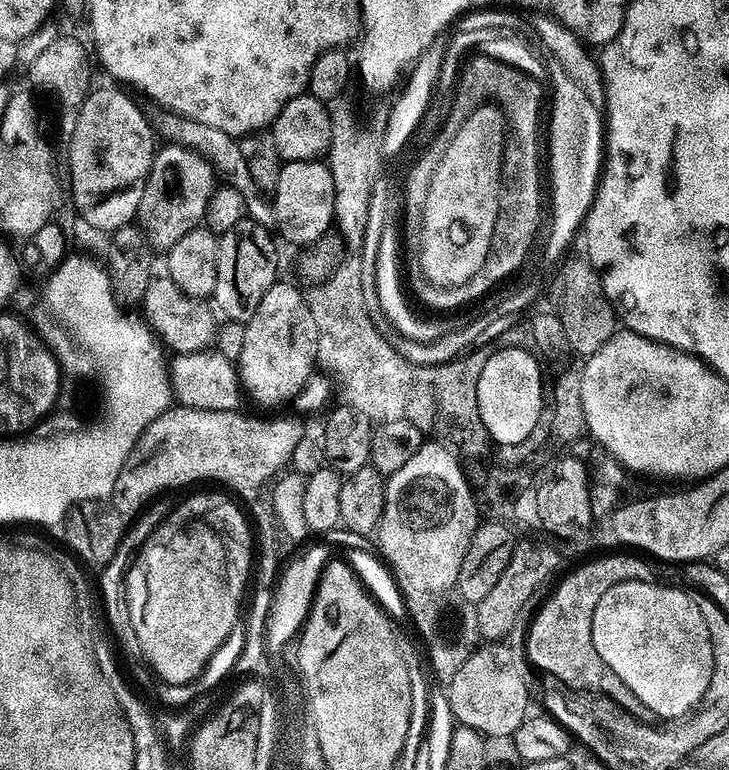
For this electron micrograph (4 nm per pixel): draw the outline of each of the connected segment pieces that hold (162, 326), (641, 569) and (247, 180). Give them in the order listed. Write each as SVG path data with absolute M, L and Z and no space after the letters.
M167 274L153 275L142 299L143 317L161 345L173 353L203 352L213 347L218 316L207 299L186 294Z
M624 550L616 551L620 552L588 560L573 572L559 577L560 585L549 594L548 601L537 610L530 624L526 654L538 669L554 676L563 687L574 692L603 694L620 709L640 720L646 710L633 691L617 675L609 672L593 646L594 606L598 606L598 598L607 596L610 586L646 580L650 576L647 559Z
M161 111L160 115L160 128L158 124L158 132L165 137L165 141L173 142L176 144L185 144L188 148L195 149L196 152L200 152L211 161L213 169L218 173L219 179L223 181L227 187L238 190L238 194L244 199L244 210L250 219L256 224L268 226L273 223L272 219L272 206L271 203L266 199L265 193L260 189L254 182L254 177L250 175L250 169L246 166L246 158L242 158L242 150L240 149L240 142L237 137L225 134L222 130L217 130L214 126L202 126L202 122L194 122L190 118L185 116L175 116L172 112Z

